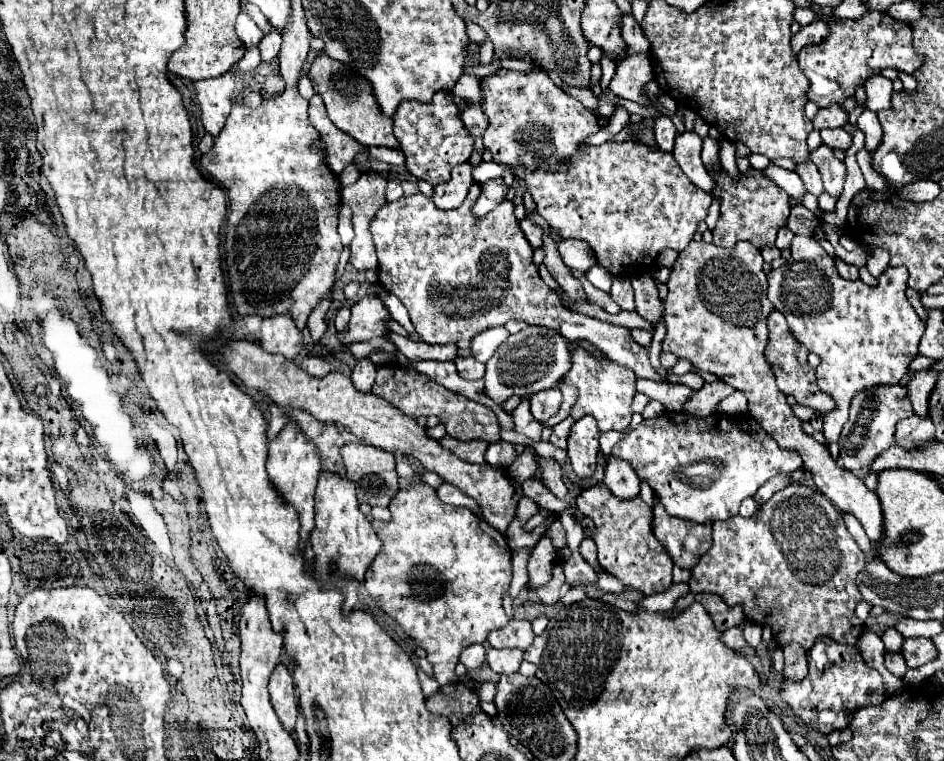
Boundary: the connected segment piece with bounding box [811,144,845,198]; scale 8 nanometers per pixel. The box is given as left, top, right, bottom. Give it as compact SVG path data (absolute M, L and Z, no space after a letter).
M821 144L817 150L811 152L811 160L821 172L825 192L831 196L839 196L843 192L843 182L845 182L845 164L835 158L833 150L825 144Z

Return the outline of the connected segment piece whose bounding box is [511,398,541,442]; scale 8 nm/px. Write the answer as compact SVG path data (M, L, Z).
M521 398L521 404L511 412L511 418L515 422L515 430L525 434L527 438L539 442L541 440L541 424L533 418L533 414L529 412L529 402L527 398Z

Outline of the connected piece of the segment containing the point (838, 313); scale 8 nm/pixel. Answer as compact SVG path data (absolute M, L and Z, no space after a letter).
M795 236L795 250L791 250L791 258L795 262L789 262L777 270L771 270L769 274L769 298L771 298L771 304L775 306L775 310L779 310L781 314L785 314L787 318L787 324L793 332L793 336L813 354L817 354L821 358L821 364L817 368L817 384L821 390L825 390L825 394L829 394L833 400L835 400L835 410L831 412L825 412L823 414L823 434L829 442L837 442L839 440L839 434L841 434L841 428L843 424L847 422L849 418L849 406L851 406L851 398L859 392L867 392L867 390L873 390L875 386L887 386L887 384L897 384L901 380L901 376L907 372L907 366L909 362L917 356L917 348L919 348L919 340L921 340L921 334L925 330L925 324L921 322L921 318L917 316L917 312L913 310L913 306L909 304L907 296L905 296L905 290L907 290L907 268L905 266L897 266L897 268L887 268L881 276L879 276L879 286L877 288L871 288L867 286L865 282L857 280L857 282L851 282L851 280L845 280L837 274L837 268L835 268L835 260L821 248L821 244L811 238L811 236Z

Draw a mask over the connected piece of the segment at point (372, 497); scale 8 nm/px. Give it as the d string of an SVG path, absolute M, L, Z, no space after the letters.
M349 442L341 448L341 458L345 462L347 478L357 488L357 500L365 502L369 506L387 508L391 498L399 490L399 476L395 472L395 454L387 452L387 450L381 450L381 448L375 448L375 446L369 446L369 444Z

